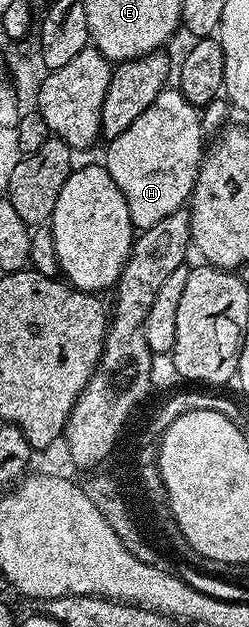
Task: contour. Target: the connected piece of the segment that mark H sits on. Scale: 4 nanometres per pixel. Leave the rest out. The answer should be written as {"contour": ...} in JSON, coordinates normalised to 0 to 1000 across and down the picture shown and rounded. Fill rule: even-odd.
{"contour":[[[671,142],[482,212],[482,219],[438,223],[426,233],[418,265],[450,289],[466,289],[466,301],[498,308],[498,321],[514,321],[514,346],[530,346],[530,359],[554,368],[586,368],[610,359],[659,352],[675,340],[735,335],[759,325],[763,309],[779,305],[779,290],[795,281],[795,262],[819,246],[819,217],[811,214],[811,187],[799,172],[779,171],[711,142]]]}

